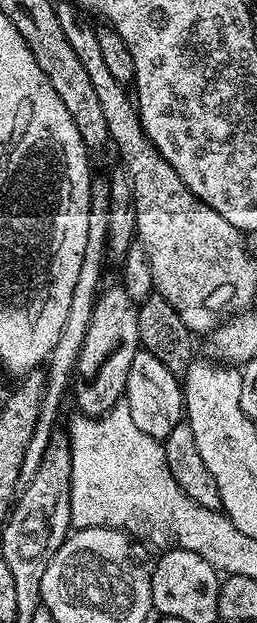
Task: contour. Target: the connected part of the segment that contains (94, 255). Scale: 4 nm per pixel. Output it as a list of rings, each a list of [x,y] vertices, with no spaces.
[[[95,176],[91,183],[91,203],[89,216],[89,232],[87,233],[85,256],[82,257],[81,272],[78,273],[77,284],[74,285],[74,294],[70,301],[70,310],[67,313],[66,325],[63,326],[59,335],[58,344],[54,345],[45,364],[45,384],[42,403],[39,405],[37,424],[34,427],[34,434],[30,437],[26,452],[22,459],[22,468],[18,473],[17,490],[34,481],[34,476],[41,465],[42,455],[51,443],[55,432],[54,425],[60,413],[60,407],[64,401],[66,391],[71,388],[77,357],[81,353],[82,341],[86,337],[86,329],[89,328],[90,317],[93,316],[93,306],[96,303],[96,296],[100,291],[100,279],[104,267],[104,259],[107,258],[108,233],[110,225],[110,191],[109,183],[105,176]]]

